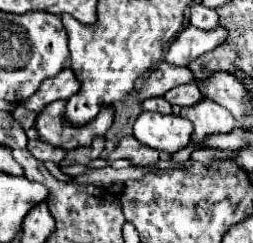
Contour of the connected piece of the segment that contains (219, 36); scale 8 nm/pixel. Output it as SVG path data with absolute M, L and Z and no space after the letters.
M186 26L168 48L166 60L176 66L188 66L198 56L212 52L224 38L226 30L222 26L216 26L214 30L198 30L194 26Z

